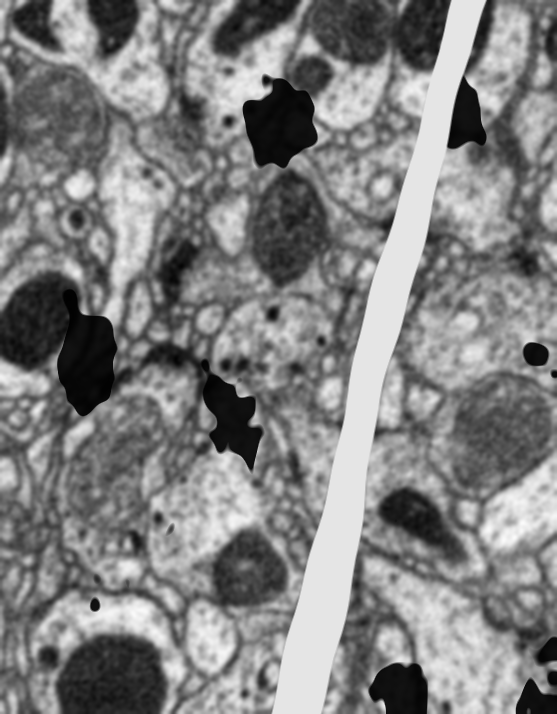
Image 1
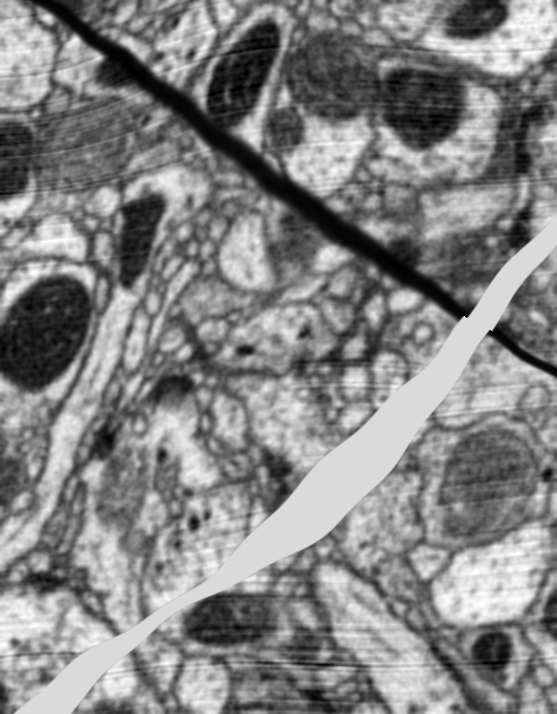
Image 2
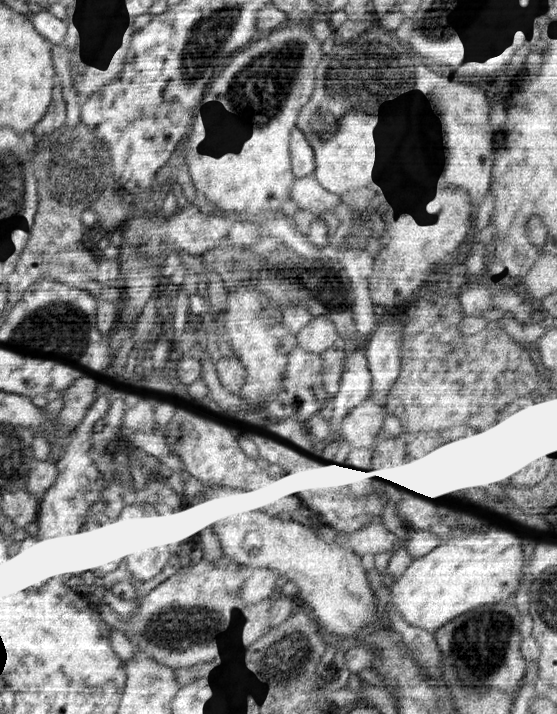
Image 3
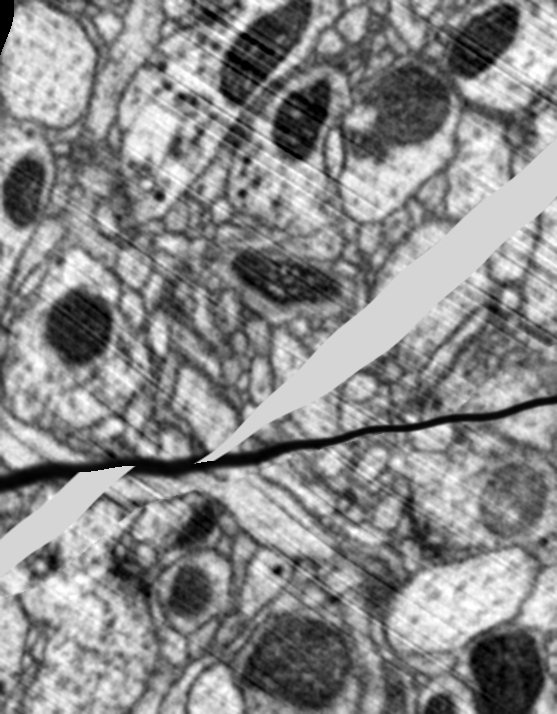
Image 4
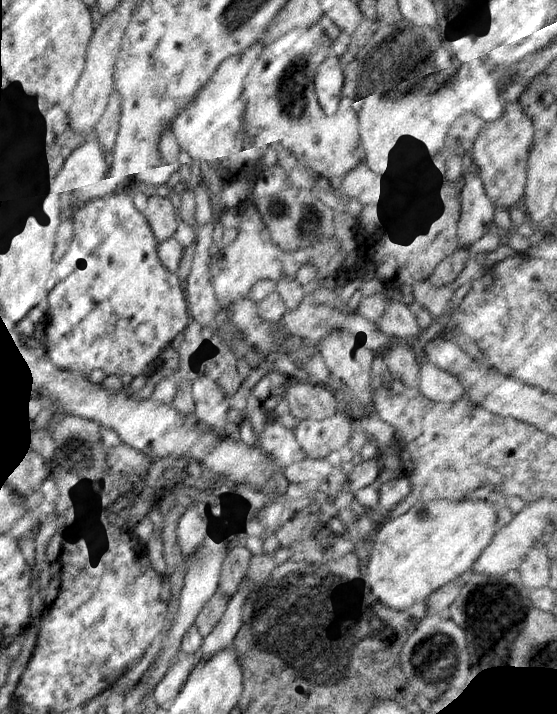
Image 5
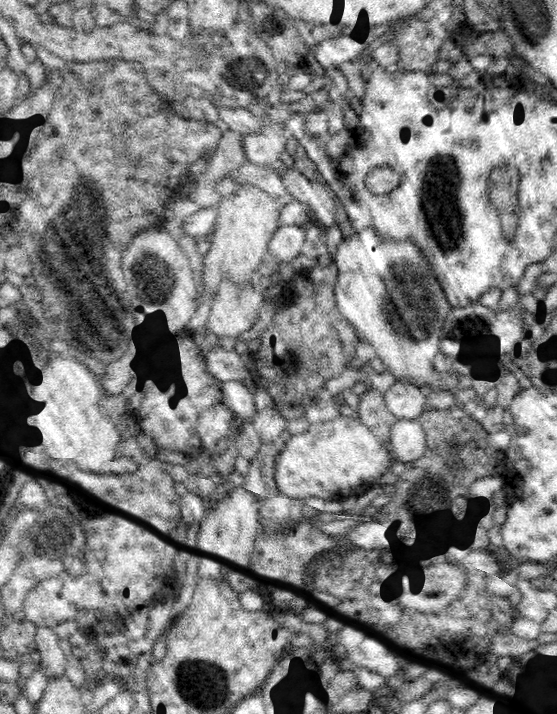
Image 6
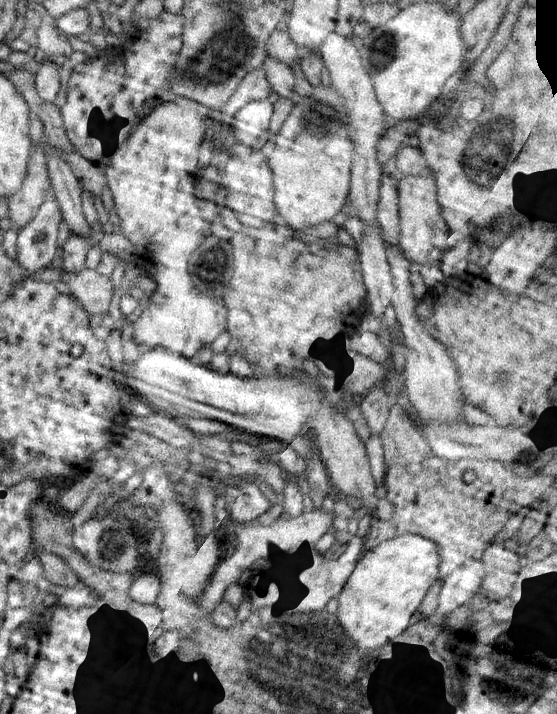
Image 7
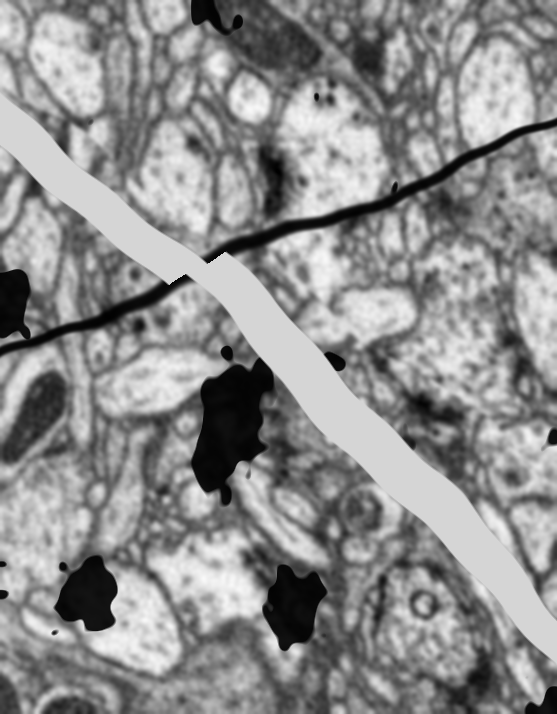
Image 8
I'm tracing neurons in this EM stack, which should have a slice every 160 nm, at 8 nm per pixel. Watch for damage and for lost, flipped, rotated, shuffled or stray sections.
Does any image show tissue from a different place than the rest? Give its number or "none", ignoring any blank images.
6

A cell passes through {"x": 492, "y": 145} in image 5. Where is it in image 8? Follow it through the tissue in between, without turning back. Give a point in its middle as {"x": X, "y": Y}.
{"x": 30, "y": 252}

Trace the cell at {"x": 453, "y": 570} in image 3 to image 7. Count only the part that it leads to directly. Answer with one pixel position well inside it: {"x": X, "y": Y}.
{"x": 387, "y": 588}

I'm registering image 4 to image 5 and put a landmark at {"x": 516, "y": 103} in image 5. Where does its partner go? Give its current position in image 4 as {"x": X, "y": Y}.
{"x": 492, "y": 166}

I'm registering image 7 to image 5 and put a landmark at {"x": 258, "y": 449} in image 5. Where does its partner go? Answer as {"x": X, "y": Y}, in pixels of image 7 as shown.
{"x": 216, "y": 510}

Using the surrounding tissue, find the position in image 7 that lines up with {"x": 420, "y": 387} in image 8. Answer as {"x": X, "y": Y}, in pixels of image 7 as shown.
{"x": 82, "y": 462}

